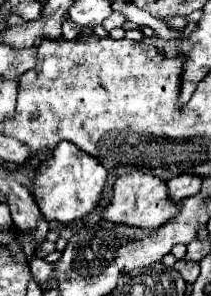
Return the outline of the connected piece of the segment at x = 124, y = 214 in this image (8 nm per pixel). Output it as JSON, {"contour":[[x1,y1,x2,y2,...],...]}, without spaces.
{"contour":[[131,173,123,175,115,181,113,185,113,199,109,207,103,211,103,219,113,221,113,223,125,223,125,225,135,225,135,227,145,227,145,229,157,229,169,219,173,219,181,209,179,201,169,199,167,183,159,177,147,175,147,173]]}

